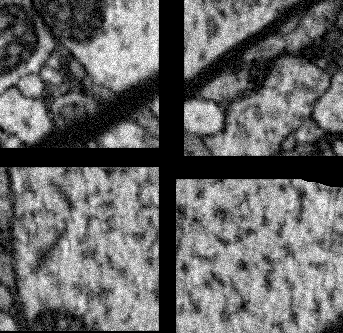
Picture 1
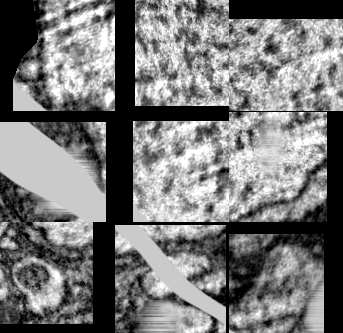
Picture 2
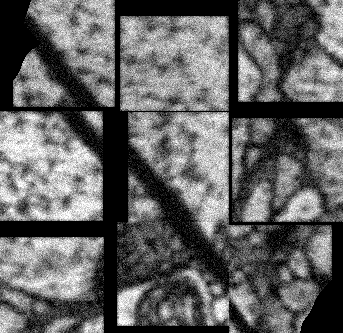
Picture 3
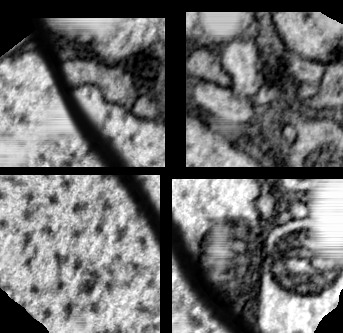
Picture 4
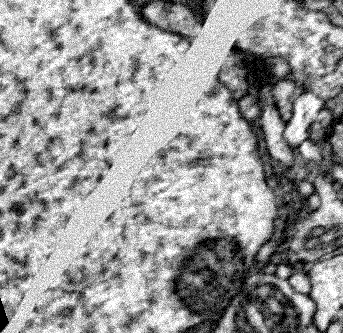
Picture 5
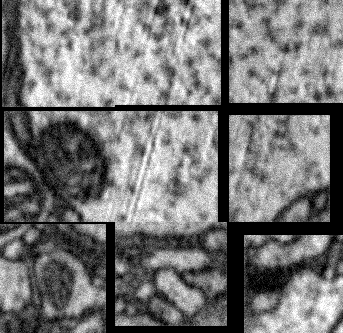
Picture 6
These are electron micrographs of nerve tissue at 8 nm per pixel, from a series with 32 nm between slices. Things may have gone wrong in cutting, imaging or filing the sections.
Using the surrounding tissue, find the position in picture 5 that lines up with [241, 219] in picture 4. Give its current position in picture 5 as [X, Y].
[244, 248]

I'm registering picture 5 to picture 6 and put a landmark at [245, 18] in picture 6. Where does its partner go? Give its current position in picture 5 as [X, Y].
[7, 138]

